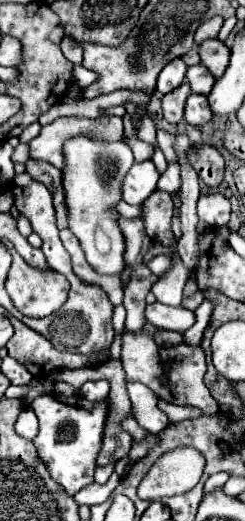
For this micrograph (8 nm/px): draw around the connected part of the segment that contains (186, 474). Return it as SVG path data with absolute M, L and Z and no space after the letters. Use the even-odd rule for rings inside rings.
M176 447L158 457L138 485L138 497L158 501L190 491L202 477L206 461L194 447Z

